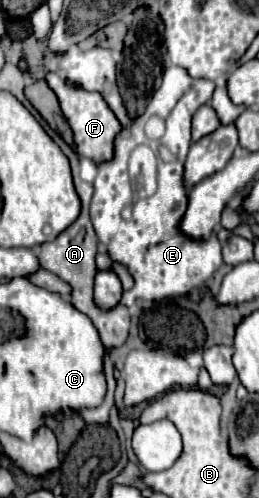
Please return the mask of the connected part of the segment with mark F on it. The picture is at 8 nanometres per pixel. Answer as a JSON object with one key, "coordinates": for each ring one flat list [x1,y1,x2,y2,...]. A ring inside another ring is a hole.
{"coordinates":[[46,72,44,78,50,84,50,88,56,92,60,106,62,106,62,112,64,112,64,116,66,116,72,132,74,132,76,152,80,156,90,158,96,164,112,160,114,158,114,140,122,132,122,124,118,122,118,118,114,116,110,106,104,102,104,98,98,92,86,92,86,90,80,90,76,86,70,86,56,72]]}

